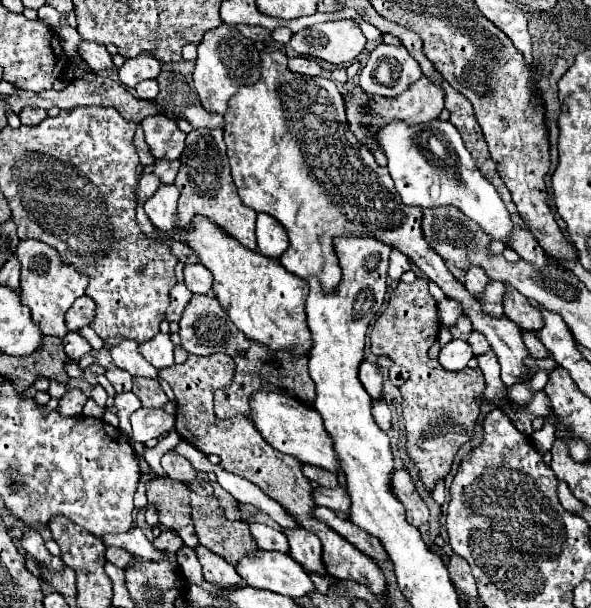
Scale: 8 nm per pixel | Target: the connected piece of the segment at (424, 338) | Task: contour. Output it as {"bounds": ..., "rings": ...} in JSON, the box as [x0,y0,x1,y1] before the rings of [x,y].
{"bounds":[372,278,486,494],"rings":[[[418,278],[412,284],[398,282],[388,298],[388,304],[376,324],[372,326],[372,354],[388,356],[394,364],[410,372],[410,380],[400,386],[402,416],[406,426],[406,452],[418,468],[418,478],[432,494],[434,484],[444,480],[462,444],[472,440],[474,426],[480,416],[478,400],[484,394],[486,382],[482,370],[464,368],[460,372],[444,370],[436,360],[428,358],[428,348],[436,342],[440,332],[436,300],[428,290],[428,280]]]}

